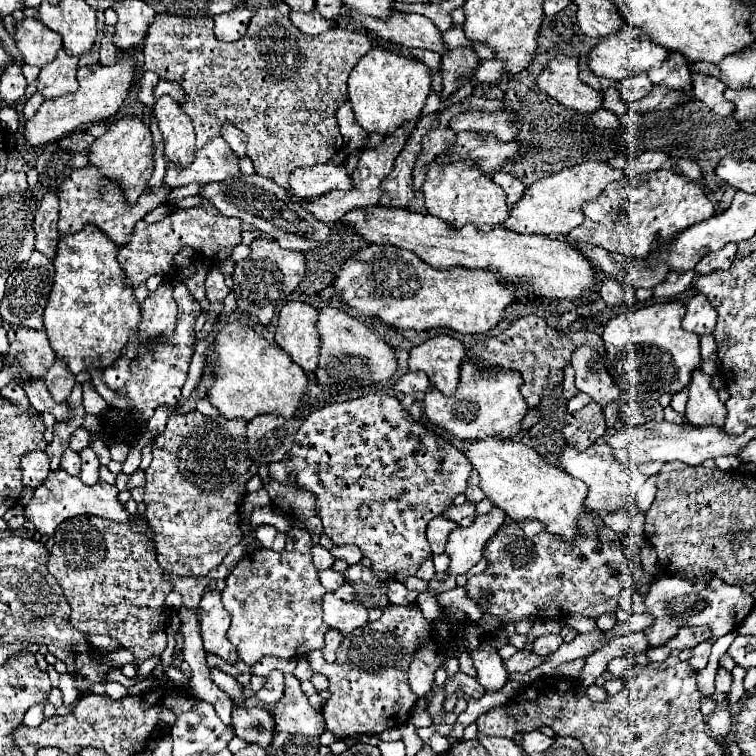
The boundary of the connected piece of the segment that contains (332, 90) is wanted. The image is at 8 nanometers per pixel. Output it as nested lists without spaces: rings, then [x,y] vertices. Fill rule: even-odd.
[[[273,6],[255,10],[247,32],[249,34],[245,34],[239,42],[223,42],[213,34],[211,16],[185,18],[157,14],[143,44],[141,70],[151,70],[161,80],[177,82],[185,90],[181,108],[195,126],[197,148],[203,148],[211,138],[221,136],[223,124],[231,122],[249,138],[247,156],[253,160],[255,172],[263,178],[271,178],[287,190],[289,174],[297,166],[323,164],[343,148],[343,136],[339,132],[335,112],[347,96],[345,82],[349,72],[357,60],[371,50],[371,40],[363,32],[349,32],[341,28],[331,28],[319,36],[307,36],[291,24],[283,10]]]

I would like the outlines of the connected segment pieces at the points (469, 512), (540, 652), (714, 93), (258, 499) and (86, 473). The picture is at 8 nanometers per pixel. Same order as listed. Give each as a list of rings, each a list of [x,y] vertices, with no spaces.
[[[465,502],[461,506],[451,506],[449,510],[443,512],[443,516],[449,518],[449,520],[453,520],[459,526],[469,526],[475,520],[475,504]]]
[[[545,634],[545,636],[539,636],[533,644],[533,652],[541,658],[549,656],[551,652],[555,652],[559,646],[561,646],[561,636],[559,634]]]
[[[691,72],[691,82],[697,90],[697,100],[701,100],[709,110],[713,110],[719,116],[729,116],[733,112],[733,102],[727,102],[723,98],[723,90],[727,86],[719,78]]]
[[[261,488],[261,490],[257,490],[257,492],[251,492],[251,494],[247,494],[245,498],[247,498],[253,506],[269,506],[269,504],[271,504],[271,498],[269,498],[269,494],[267,494],[265,488]]]
[[[85,448],[85,450],[79,452],[79,456],[81,456],[81,462],[83,462],[79,478],[81,478],[85,484],[95,484],[95,482],[99,480],[99,466],[101,466],[97,454],[95,454],[91,448]]]

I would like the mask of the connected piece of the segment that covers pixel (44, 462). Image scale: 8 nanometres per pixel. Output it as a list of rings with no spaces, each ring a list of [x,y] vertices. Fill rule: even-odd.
[[[27,452],[21,458],[23,486],[39,486],[49,474],[49,456],[45,452]]]

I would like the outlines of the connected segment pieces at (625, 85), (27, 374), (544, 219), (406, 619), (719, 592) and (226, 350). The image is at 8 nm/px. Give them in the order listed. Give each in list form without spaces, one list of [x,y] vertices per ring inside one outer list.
[[[641,74],[641,76],[635,76],[635,78],[629,78],[625,82],[619,84],[619,92],[621,92],[621,102],[629,104],[633,100],[639,100],[643,96],[647,96],[651,92],[653,84],[651,80],[647,78],[647,74]]]
[[[11,328],[9,330],[9,352],[3,356],[3,364],[11,366],[11,364],[19,364],[21,366],[21,378],[23,380],[37,380],[37,378],[45,378],[47,370],[53,366],[55,362],[55,352],[49,346],[47,334],[45,330],[31,330],[31,328]]]
[[[583,162],[581,166],[565,168],[529,186],[523,198],[509,210],[511,216],[503,222],[503,226],[507,230],[515,230],[521,234],[543,234],[543,236],[567,234],[569,230],[579,226],[581,204],[597,198],[607,184],[611,184],[613,180],[621,180],[623,176],[625,176],[623,170],[613,170],[607,162]]]
[[[391,606],[391,608],[383,610],[383,616],[377,622],[369,622],[369,624],[349,632],[343,638],[343,642],[337,650],[337,660],[333,664],[325,662],[321,652],[311,652],[309,664],[311,664],[313,672],[325,674],[329,680],[331,698],[325,702],[325,706],[321,710],[327,730],[333,732],[337,740],[347,740],[351,736],[381,734],[383,730],[403,726],[411,718],[409,710],[417,704],[417,698],[407,684],[407,670],[409,670],[411,658],[419,650],[419,646],[425,646],[431,640],[433,640],[433,622],[425,620],[419,606]]]
[[[661,576],[653,582],[647,598],[645,598],[645,606],[647,612],[655,618],[653,626],[649,626],[645,630],[647,642],[649,646],[661,646],[665,644],[679,626],[701,626],[707,624],[713,632],[713,640],[735,630],[743,618],[753,610],[753,596],[743,592],[741,586],[731,586],[719,578],[713,578],[709,584],[691,584],[689,580],[677,578],[677,576]]]
[[[239,322],[227,324],[217,334],[215,352],[215,382],[209,388],[207,396],[209,402],[217,406],[225,418],[241,418],[249,422],[259,414],[279,414],[291,420],[297,414],[303,404],[309,378],[303,368],[289,358],[287,352],[283,352],[275,344],[269,344],[255,330]]]

